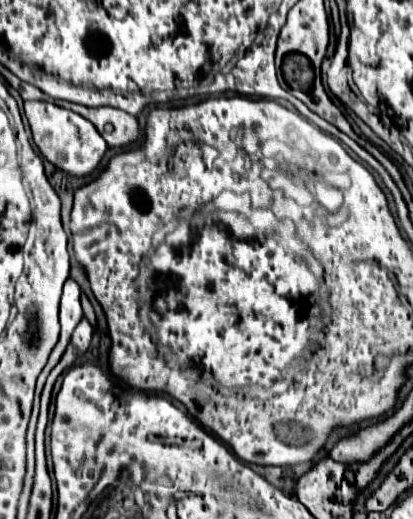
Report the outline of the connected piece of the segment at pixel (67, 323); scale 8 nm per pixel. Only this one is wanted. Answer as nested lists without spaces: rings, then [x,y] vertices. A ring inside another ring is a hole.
[[[67,279],[65,287],[63,287],[63,295],[61,295],[61,309],[59,309],[59,321],[61,321],[63,337],[67,337],[73,331],[75,323],[79,323],[83,317],[79,295],[81,295],[79,285],[73,279]]]

